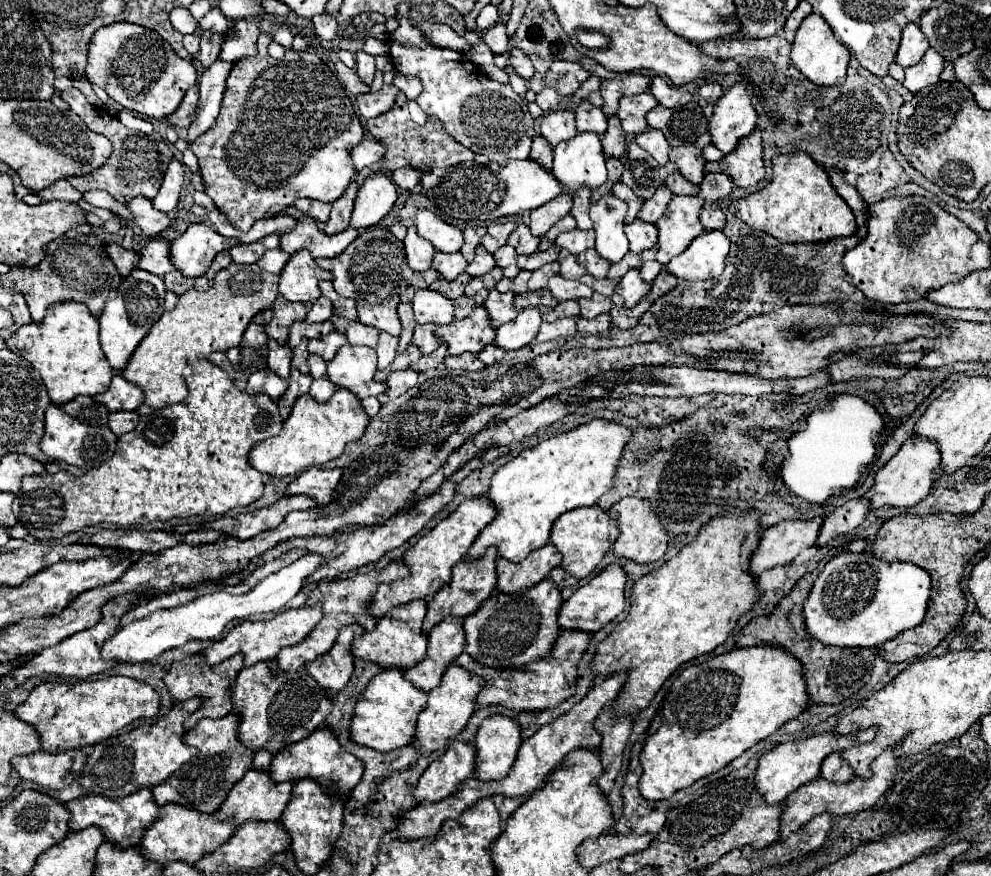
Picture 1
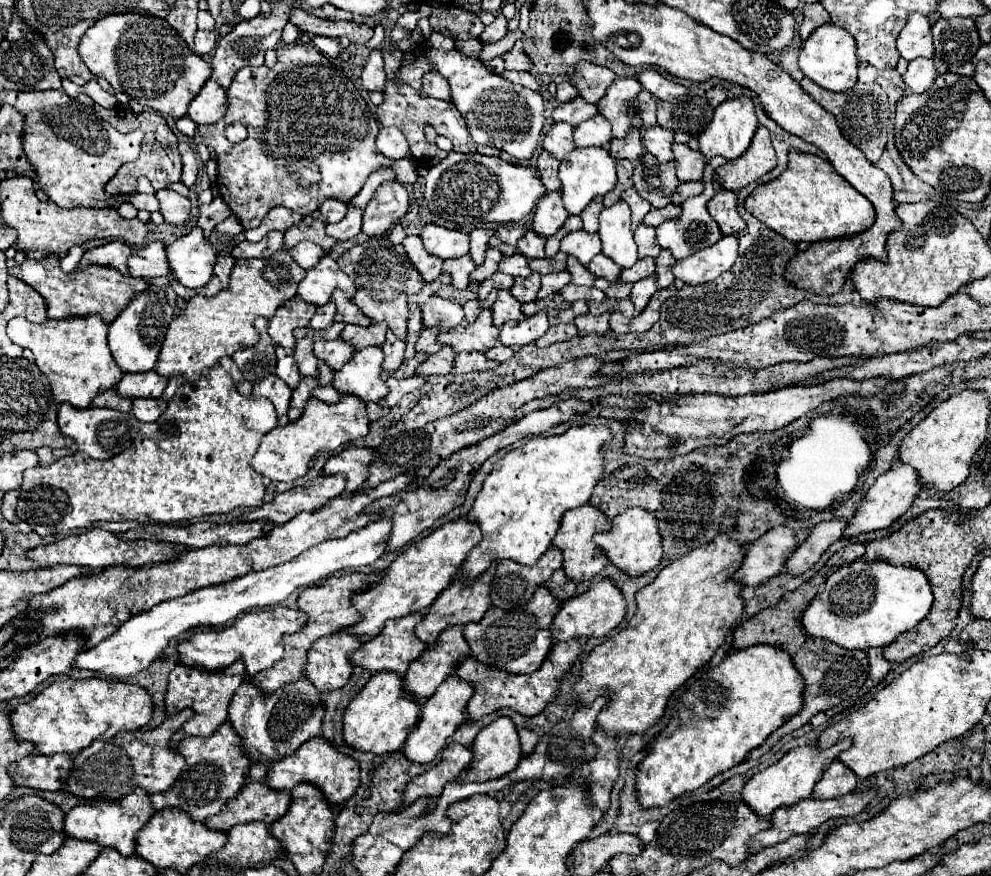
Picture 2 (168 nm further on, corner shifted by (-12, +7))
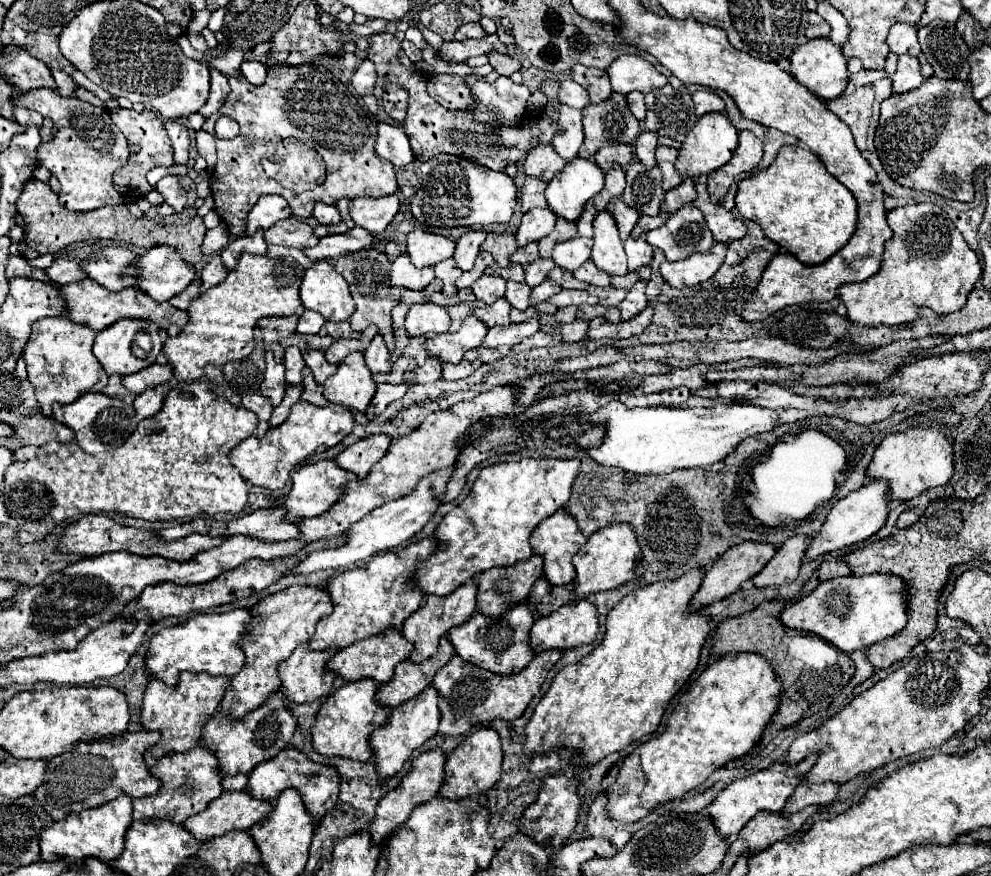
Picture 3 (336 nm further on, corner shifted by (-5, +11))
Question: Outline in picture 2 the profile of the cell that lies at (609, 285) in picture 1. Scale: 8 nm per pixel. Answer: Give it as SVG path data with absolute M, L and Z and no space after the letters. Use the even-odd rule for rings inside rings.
M596 278L594 282L596 288L600 288L608 298L626 298L630 296L630 290L632 290L632 284L624 284L624 282L608 282L604 278Z

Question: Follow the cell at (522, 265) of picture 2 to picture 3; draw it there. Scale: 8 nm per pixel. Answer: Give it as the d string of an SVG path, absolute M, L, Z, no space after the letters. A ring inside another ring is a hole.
M511 264L509 268L499 268L499 266L493 266L495 274L505 278L505 280L513 280L513 282L523 282L523 266L521 264Z

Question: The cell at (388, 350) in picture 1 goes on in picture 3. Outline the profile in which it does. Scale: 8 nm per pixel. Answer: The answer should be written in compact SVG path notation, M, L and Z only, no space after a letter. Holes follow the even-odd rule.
M381 336L373 338L371 346L363 352L363 356L365 356L365 364L371 370L371 374L377 374L377 372L387 374L391 370L391 362L389 362L391 354L385 348L385 342L381 340Z

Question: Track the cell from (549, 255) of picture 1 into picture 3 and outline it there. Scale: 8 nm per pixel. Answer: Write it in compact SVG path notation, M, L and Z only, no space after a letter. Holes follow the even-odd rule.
M539 258L539 260L535 260L533 264L527 264L525 266L525 284L527 286L531 286L531 288L535 288L535 286L539 286L545 278L547 278L547 274L549 274L549 270L553 268L555 264L553 264L553 260L551 258Z

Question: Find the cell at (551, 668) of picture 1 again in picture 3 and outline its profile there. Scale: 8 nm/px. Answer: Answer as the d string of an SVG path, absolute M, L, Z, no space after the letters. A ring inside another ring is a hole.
M541 652L535 654L535 658L529 662L529 666L523 672L515 676L499 676L489 670L477 668L469 662L463 662L457 654L453 654L451 660L443 668L439 668L433 680L433 688L437 690L439 710L441 710L441 722L437 734L459 736L469 732L473 724L485 724L497 718L501 720L519 718L525 712L531 698L539 692L549 670L555 666L559 658L561 652Z

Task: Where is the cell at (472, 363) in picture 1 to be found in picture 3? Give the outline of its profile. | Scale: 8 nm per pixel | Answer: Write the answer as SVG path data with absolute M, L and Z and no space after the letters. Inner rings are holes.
M461 360L459 364L443 364L443 378L445 378L445 380L461 380L461 378L467 378L467 376L473 374L479 366L481 366L479 360L475 360L475 362Z

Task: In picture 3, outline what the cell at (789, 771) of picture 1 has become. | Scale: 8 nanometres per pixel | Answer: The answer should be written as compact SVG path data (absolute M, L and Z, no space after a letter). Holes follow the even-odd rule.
M809 756L805 760L801 760L799 764L787 768L783 760L775 762L771 768L767 770L761 770L761 772L755 772L747 778L741 778L741 780L735 780L731 782L725 790L721 790L717 794L717 798L705 808L705 812L709 814L713 826L717 828L717 836L721 836L723 840L739 834L739 830L753 818L757 816L759 812L779 812L783 810L787 798L793 794L795 786L803 780L803 776L813 768L813 762L815 762L815 756Z

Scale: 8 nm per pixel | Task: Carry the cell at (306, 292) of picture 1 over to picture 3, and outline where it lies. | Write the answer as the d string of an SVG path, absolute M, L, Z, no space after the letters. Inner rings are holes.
M321 260L305 272L301 284L301 300L307 310L319 312L329 322L349 320L355 312L355 302L341 274Z

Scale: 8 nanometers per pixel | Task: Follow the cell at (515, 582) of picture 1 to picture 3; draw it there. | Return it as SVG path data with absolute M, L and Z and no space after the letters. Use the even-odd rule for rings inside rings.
M533 554L527 562L517 562L509 568L491 568L485 574L477 574L477 612L483 616L499 616L501 612L527 600L529 590L537 578L543 576L543 558Z

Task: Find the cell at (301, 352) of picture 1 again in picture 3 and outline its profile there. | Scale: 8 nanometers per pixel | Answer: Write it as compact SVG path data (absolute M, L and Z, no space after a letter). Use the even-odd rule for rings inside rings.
M289 346L285 350L285 382L289 386L301 384L301 372L303 372L303 368L305 368L305 362L303 362L301 350L295 348L295 346Z

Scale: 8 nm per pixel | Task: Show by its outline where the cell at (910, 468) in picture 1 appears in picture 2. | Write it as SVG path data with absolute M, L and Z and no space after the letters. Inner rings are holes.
M896 460L886 474L882 474L882 476L876 478L874 486L868 490L868 494L866 494L864 500L860 502L860 506L858 506L852 522L850 522L848 528L844 530L844 536L858 536L860 532L888 528L896 518L900 518L900 516L914 504L914 500L918 498L920 490L922 490L920 474L914 472L912 466Z

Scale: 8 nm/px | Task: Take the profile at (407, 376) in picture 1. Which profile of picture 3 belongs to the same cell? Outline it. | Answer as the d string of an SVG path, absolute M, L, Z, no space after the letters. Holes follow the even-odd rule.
M377 384L377 392L371 400L371 404L377 408L377 410L385 410L391 402L403 398L407 392L407 386L405 384Z

